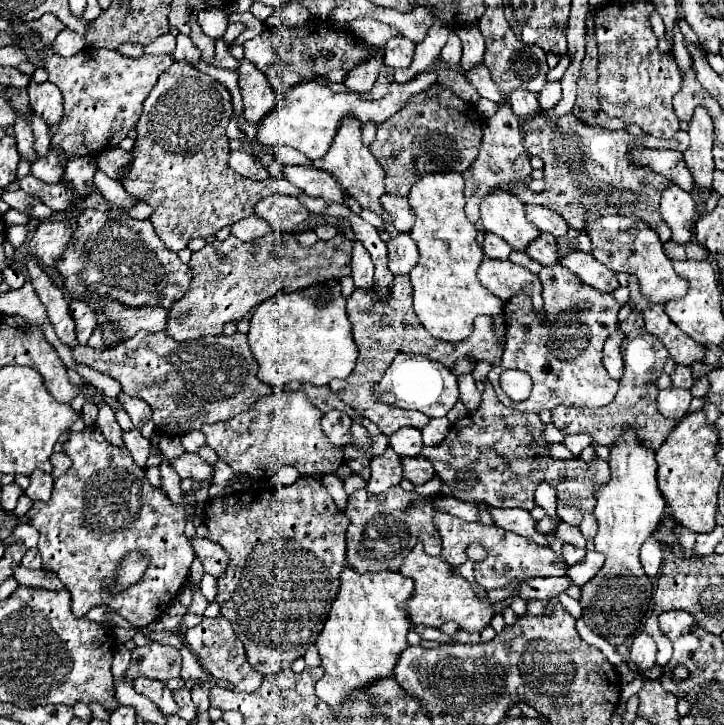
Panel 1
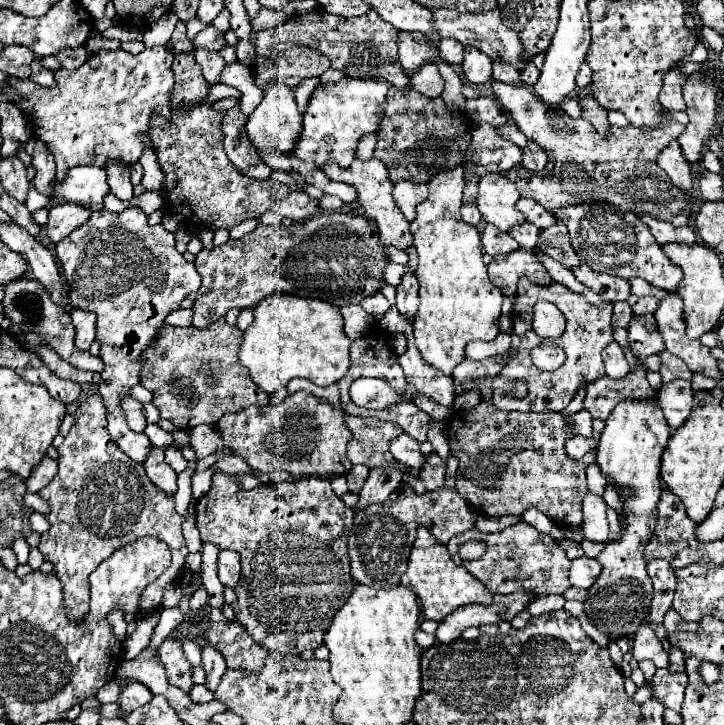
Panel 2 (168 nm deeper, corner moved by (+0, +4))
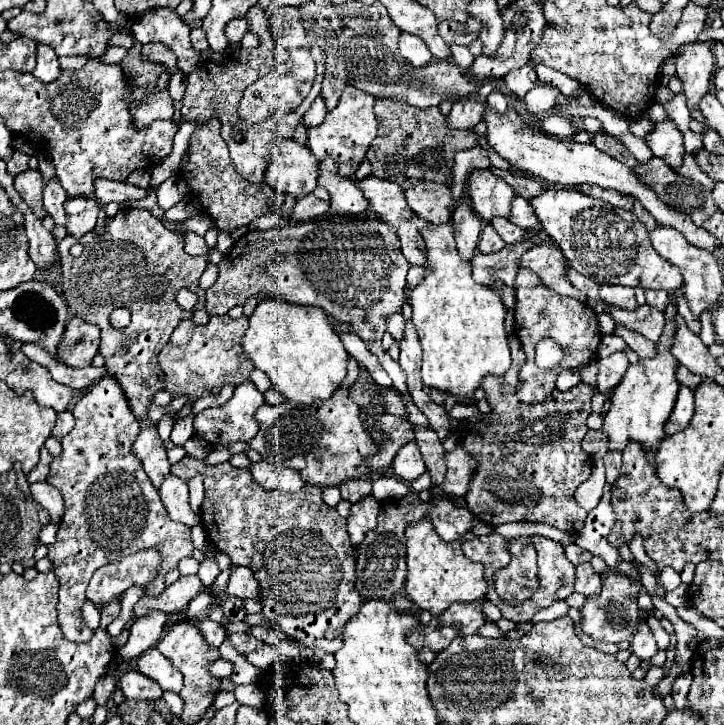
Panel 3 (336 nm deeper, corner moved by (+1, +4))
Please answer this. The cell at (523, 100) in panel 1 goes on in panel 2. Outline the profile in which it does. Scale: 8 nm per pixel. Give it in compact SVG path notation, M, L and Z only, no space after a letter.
M494 62L494 72L492 78L496 78L498 82L510 84L510 86L520 86L520 74L514 66L508 66L504 62Z

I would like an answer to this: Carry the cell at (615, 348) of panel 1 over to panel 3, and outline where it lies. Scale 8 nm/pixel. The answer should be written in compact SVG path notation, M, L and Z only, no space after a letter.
M613 352L607 358L599 358L599 374L597 374L599 392L607 392L609 388L617 386L625 376L627 366L629 366L629 360L625 352Z

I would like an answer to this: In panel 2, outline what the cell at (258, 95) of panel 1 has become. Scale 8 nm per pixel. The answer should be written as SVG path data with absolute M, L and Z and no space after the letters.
M274 84L264 90L264 100L260 106L250 114L248 124L246 124L248 136L256 150L260 154L276 154L276 156L290 156L296 146L296 136L300 136L302 130L302 116L296 108L294 94L288 86L284 84Z

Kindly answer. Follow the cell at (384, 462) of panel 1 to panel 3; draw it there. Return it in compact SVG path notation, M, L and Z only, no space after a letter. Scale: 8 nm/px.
M367 494L351 506L351 514L347 518L347 532L351 536L353 546L357 546L363 540L363 534L367 530L373 530L377 526L379 506L381 504L373 498L373 494Z

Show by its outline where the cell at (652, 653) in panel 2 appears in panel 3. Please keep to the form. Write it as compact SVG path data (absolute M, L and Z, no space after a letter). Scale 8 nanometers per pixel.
M645 622L639 624L639 630L636 631L633 640L631 640L631 652L641 658L641 660L651 660L657 654L657 642Z

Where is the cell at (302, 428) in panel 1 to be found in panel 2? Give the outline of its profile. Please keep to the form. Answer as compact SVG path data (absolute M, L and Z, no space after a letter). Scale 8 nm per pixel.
M296 392L274 406L248 406L236 414L224 414L216 426L224 446L236 450L236 454L246 458L248 466L258 472L286 470L294 478L332 478L348 474L352 468L346 458L346 446L352 440L352 432L348 430L344 416L344 410L334 410L322 398L308 392Z

